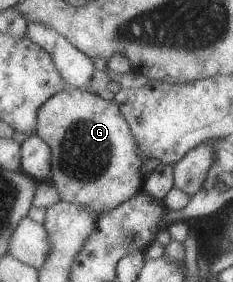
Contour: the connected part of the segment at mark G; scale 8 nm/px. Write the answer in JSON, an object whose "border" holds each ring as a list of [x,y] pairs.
{"border":[[[67,87],[55,93],[43,102],[35,119],[35,134],[48,145],[51,155],[51,183],[59,194],[61,202],[67,202],[85,209],[91,209],[99,215],[107,212],[119,203],[142,190],[144,177],[139,173],[143,160],[135,147],[135,139],[116,103],[104,100],[97,93],[79,91]]]}

